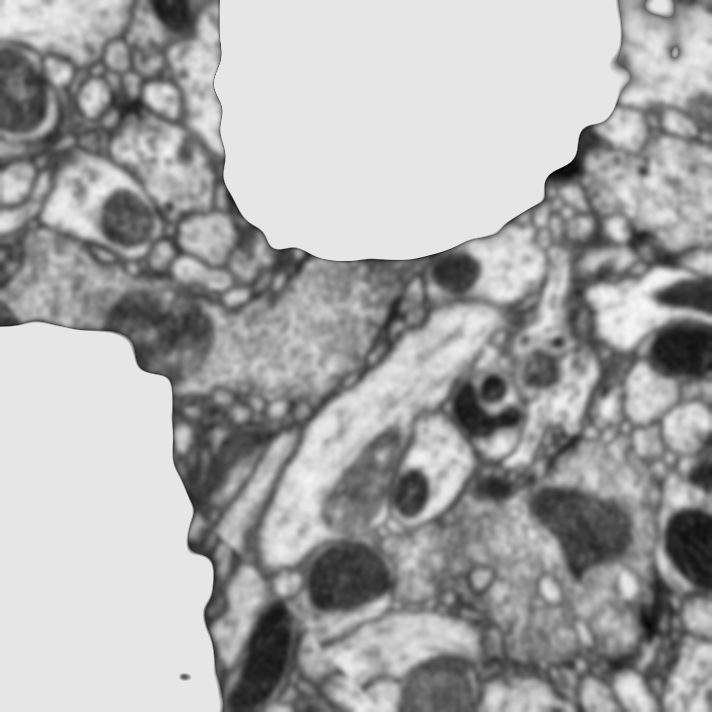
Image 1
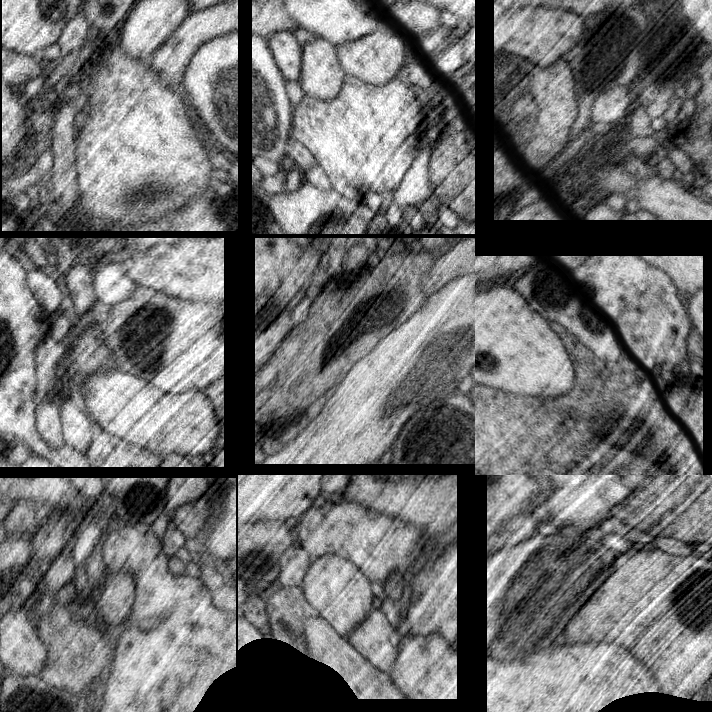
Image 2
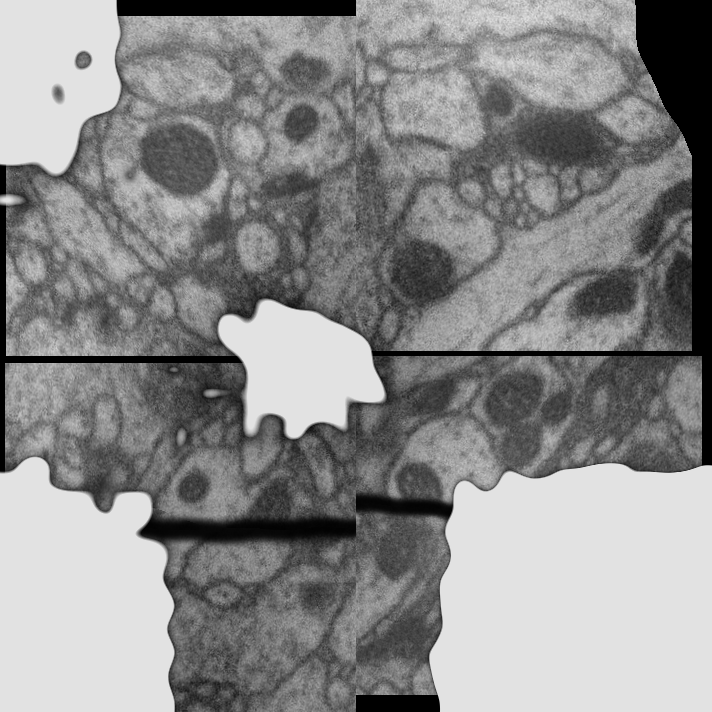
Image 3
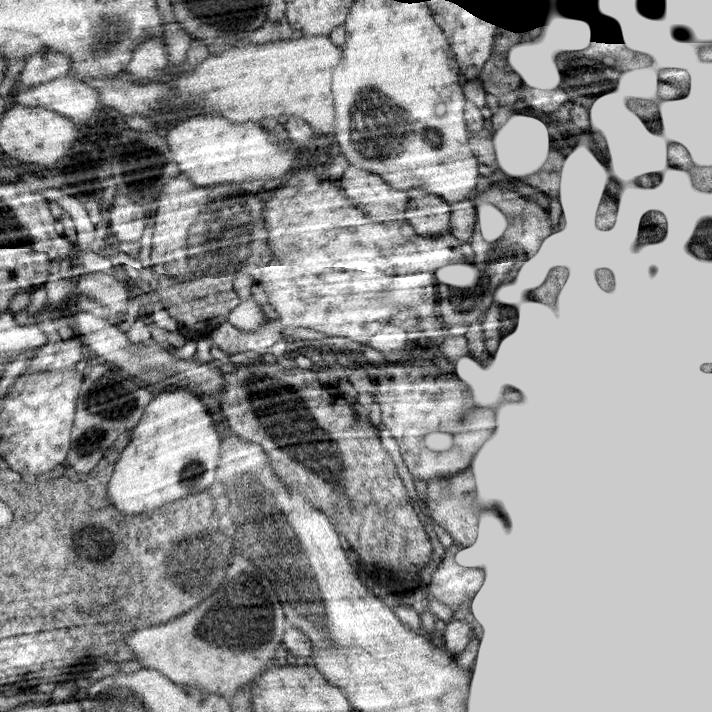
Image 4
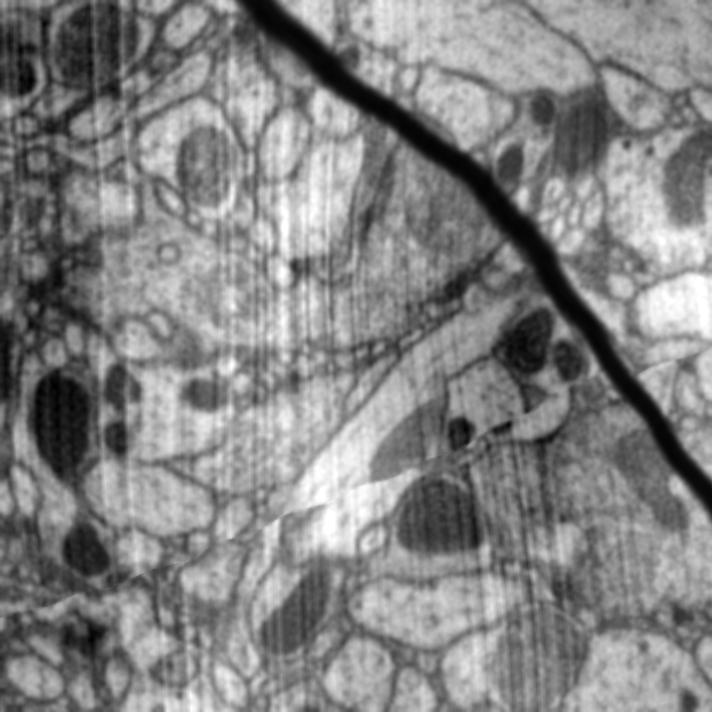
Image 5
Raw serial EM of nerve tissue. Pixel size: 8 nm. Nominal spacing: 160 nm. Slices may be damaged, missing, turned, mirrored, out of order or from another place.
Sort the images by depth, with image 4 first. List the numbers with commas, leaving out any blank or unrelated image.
4, 2, 5, 1, 3

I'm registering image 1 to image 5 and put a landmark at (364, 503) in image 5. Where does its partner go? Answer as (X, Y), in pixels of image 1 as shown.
(269, 562)

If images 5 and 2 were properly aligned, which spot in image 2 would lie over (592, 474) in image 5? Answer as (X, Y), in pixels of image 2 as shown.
(603, 442)

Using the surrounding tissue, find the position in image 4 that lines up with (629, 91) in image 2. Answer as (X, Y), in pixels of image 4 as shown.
(111, 212)

